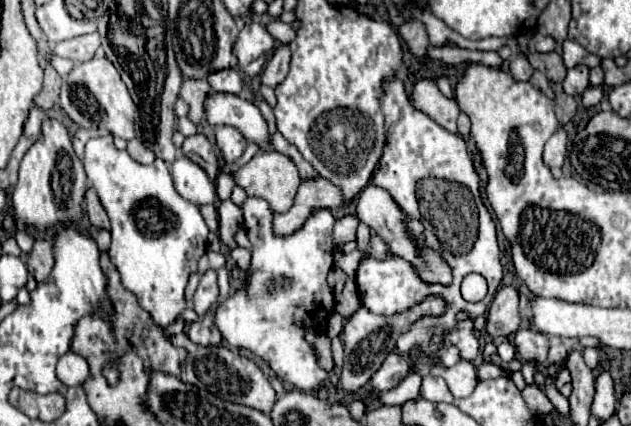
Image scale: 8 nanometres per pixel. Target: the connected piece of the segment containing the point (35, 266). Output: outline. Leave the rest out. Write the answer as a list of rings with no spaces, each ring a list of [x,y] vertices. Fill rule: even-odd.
[[[45,238],[35,240],[33,252],[25,256],[25,262],[27,262],[29,272],[35,276],[35,280],[37,280],[39,284],[47,282],[47,280],[49,280],[49,274],[51,274],[51,270],[53,270],[53,266],[55,266],[51,242],[47,242]]]

